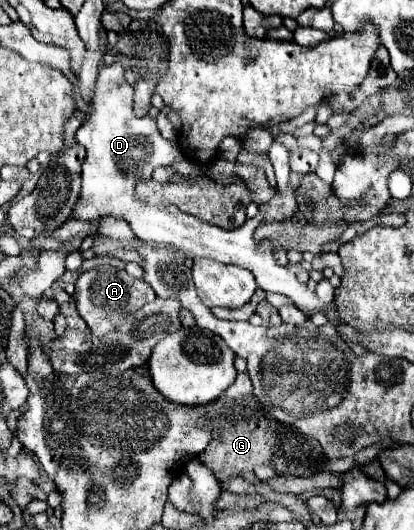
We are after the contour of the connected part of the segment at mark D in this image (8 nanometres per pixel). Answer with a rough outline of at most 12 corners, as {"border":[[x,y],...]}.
{"border":[[121,63],[99,69],[77,143],[73,219],[127,219],[137,179],[181,161],[133,115]]}

